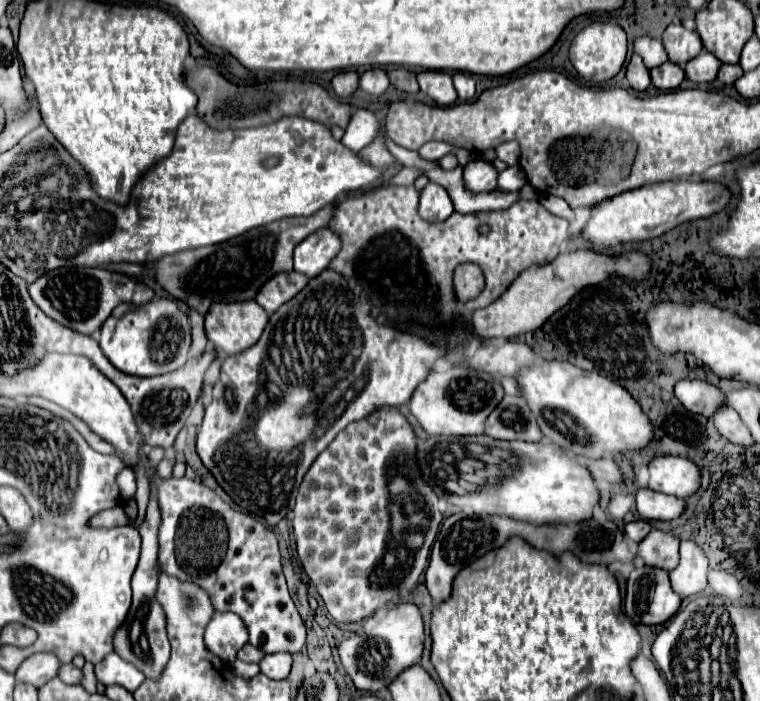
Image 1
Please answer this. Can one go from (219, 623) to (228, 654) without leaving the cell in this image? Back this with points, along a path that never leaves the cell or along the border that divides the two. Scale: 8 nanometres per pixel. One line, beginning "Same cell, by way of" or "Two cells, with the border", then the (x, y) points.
Same cell, by way of (216, 649)

